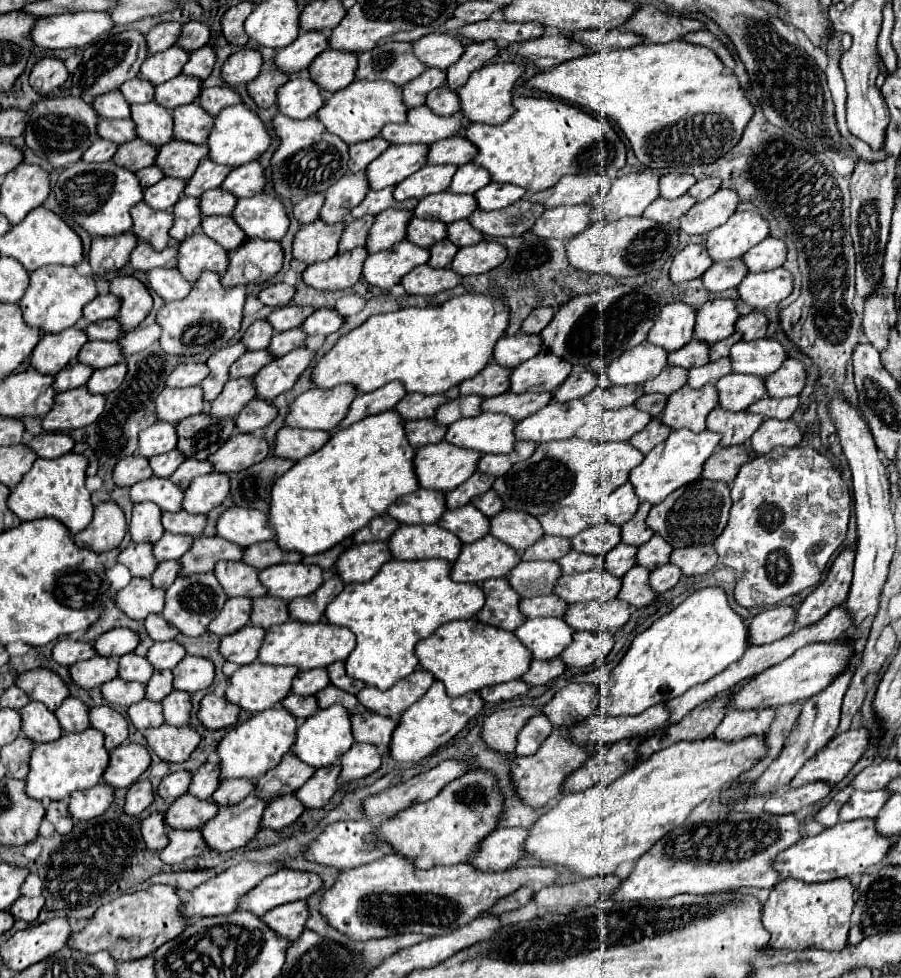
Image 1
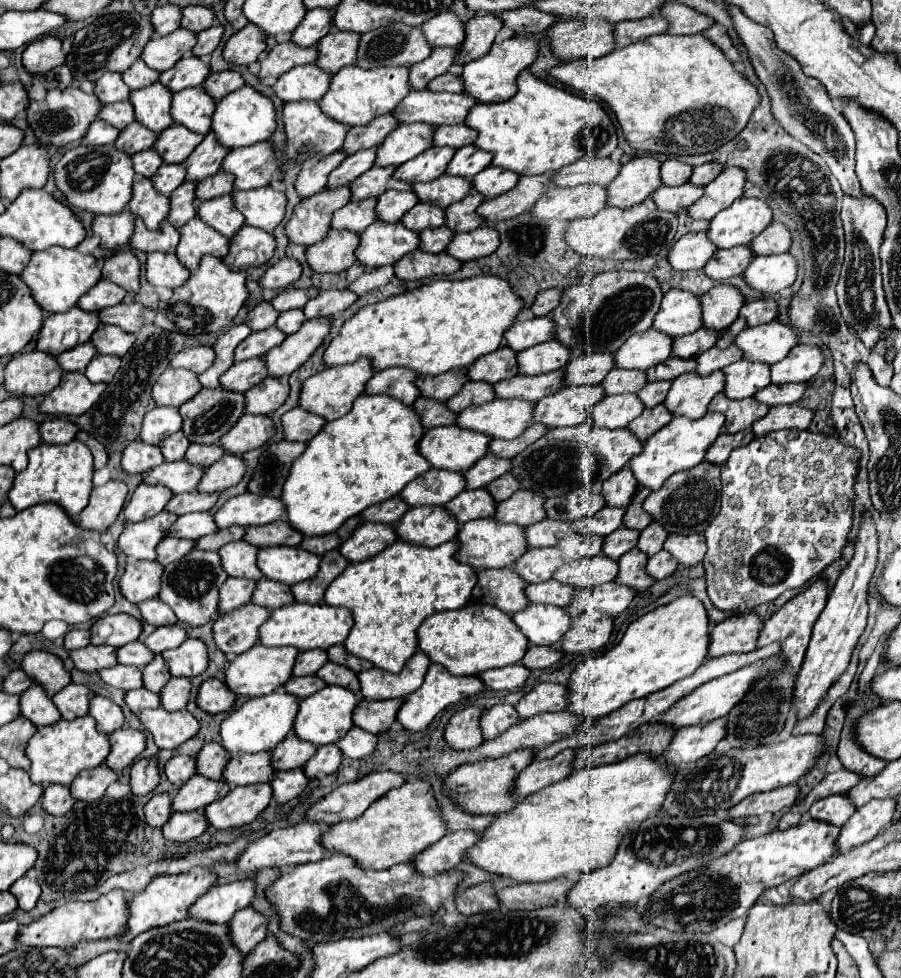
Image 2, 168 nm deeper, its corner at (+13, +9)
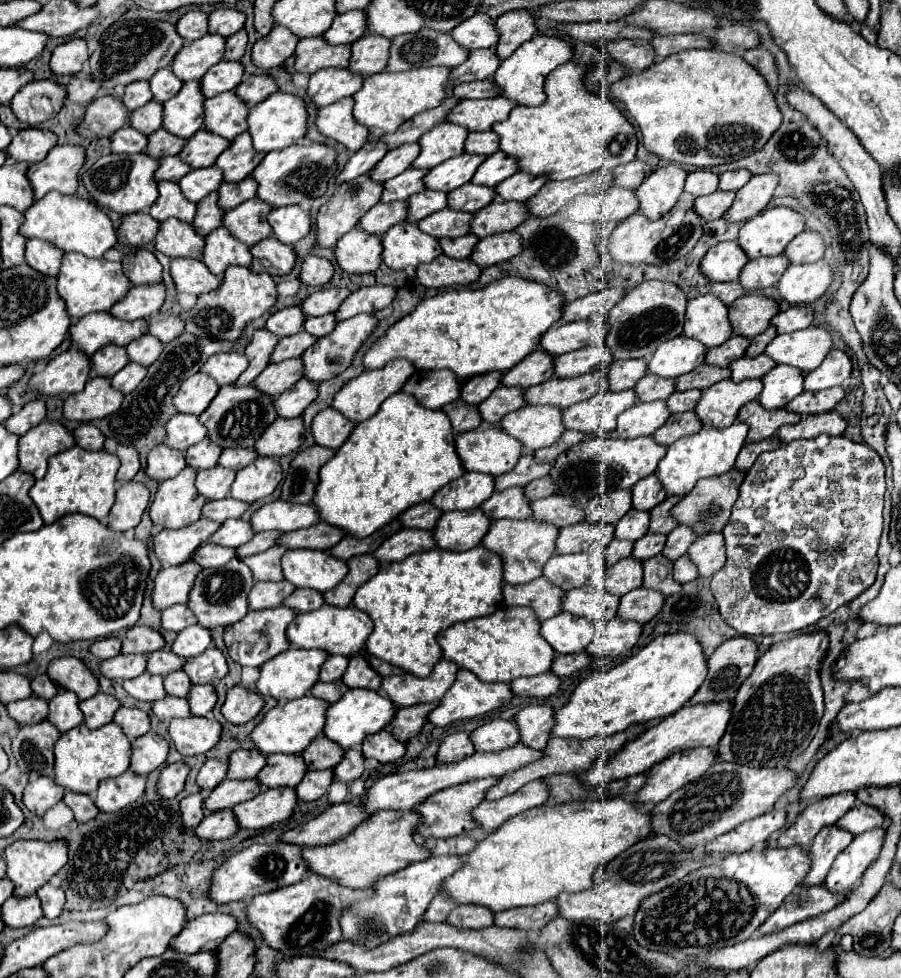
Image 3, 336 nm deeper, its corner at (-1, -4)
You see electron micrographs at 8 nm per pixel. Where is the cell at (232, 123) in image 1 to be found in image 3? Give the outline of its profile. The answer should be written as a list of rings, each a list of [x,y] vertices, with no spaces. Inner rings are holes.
[[[274,93],[270,99],[264,99],[256,107],[250,109],[248,113],[248,133],[252,137],[254,149],[256,151],[276,151],[276,149],[286,149],[306,135],[306,109],[304,101],[300,97],[288,95],[288,93]]]

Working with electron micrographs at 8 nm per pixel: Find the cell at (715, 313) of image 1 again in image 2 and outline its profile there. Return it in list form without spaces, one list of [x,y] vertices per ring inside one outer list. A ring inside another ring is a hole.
[[[720,284],[708,290],[702,298],[702,314],[704,326],[710,330],[726,330],[736,318],[740,308],[744,306],[744,296],[738,288],[730,284]]]

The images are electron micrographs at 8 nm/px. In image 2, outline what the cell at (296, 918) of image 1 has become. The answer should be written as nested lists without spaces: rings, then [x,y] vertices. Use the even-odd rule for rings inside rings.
[[[242,908],[228,922],[230,940],[238,946],[240,954],[250,954],[258,942],[266,938],[266,916],[254,912],[254,908]]]

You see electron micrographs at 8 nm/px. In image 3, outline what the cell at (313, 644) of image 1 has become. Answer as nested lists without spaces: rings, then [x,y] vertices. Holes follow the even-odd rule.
[[[322,605],[316,611],[296,615],[294,621],[286,629],[286,637],[288,637],[290,645],[298,647],[298,649],[322,649],[328,655],[352,657],[364,649],[364,643],[366,643],[368,635],[372,633],[372,629],[374,629],[372,619],[352,605],[346,609]],[[312,645],[322,645],[322,647],[312,647]]]

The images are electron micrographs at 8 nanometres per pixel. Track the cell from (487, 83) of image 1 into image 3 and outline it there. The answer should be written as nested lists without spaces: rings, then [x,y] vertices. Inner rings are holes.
[[[534,35],[532,41],[526,41],[520,49],[516,49],[508,59],[500,63],[496,69],[492,81],[500,87],[500,95],[514,101],[516,105],[524,107],[536,107],[544,103],[546,95],[542,91],[544,79],[550,71],[554,71],[558,65],[568,63],[572,57],[572,47],[562,41],[560,37],[548,37],[548,35]]]

